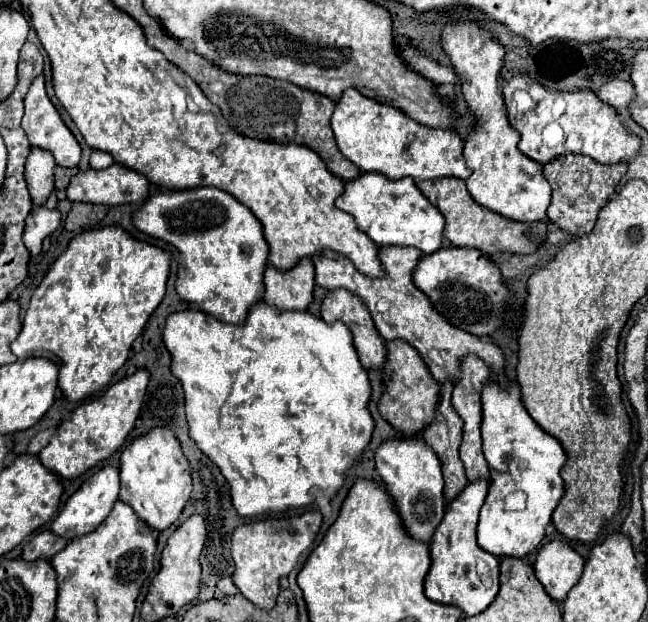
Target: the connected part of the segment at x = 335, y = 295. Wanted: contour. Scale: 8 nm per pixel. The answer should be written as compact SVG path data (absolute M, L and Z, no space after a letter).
M345 289L329 291L321 305L321 317L325 323L343 321L349 327L349 331L353 333L355 349L359 353L359 361L367 371L385 367L385 341L379 337L369 311L357 295L351 295Z

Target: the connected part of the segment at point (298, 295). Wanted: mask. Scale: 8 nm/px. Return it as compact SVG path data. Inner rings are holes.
M301 259L299 265L289 271L277 271L273 265L269 265L265 271L263 301L271 307L277 307L283 311L305 311L313 301L313 291L315 291L315 267L311 259Z

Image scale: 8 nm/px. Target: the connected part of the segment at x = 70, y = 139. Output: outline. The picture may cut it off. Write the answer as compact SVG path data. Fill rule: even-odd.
M39 75L33 85L29 87L29 93L25 95L25 115L23 115L23 131L29 137L29 143L33 147L41 147L53 153L57 165L61 167L75 167L77 165L77 151L75 151L75 137L73 133L67 129L67 125L63 123L59 111L55 109L55 105L51 103L51 99L47 97L45 91L45 77Z

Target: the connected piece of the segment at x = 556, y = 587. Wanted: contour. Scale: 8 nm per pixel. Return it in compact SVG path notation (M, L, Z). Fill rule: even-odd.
M549 541L539 549L535 575L551 599L563 601L567 591L579 581L583 565L583 557L565 541Z

